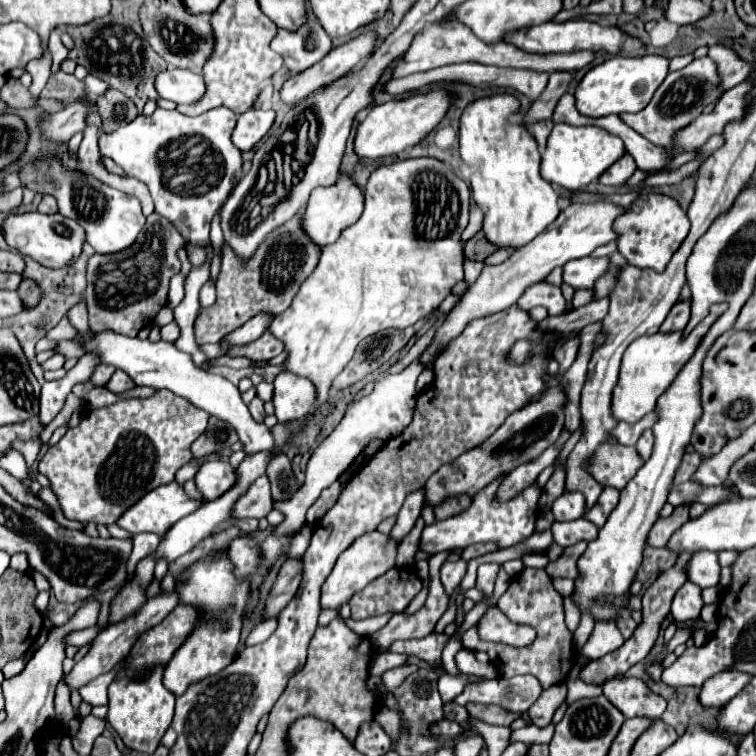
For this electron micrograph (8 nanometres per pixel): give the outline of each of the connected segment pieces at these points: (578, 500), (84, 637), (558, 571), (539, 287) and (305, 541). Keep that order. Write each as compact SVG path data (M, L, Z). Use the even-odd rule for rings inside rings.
M564 492L552 504L554 520L576 520L584 514L584 496L580 492Z
M92 626L92 628L88 628L88 630L78 630L78 632L70 632L68 636L66 636L64 640L64 644L66 646L73 645L78 646L78 648L82 648L84 644L88 644L88 642L92 642L94 638L96 638L96 628Z
M580 540L578 544L564 548L562 556L560 556L558 560L554 560L554 562L548 562L548 566L544 568L544 570L548 572L548 576L552 576L552 578L568 576L568 578L574 580L574 578L576 578L576 560L578 560L580 554L584 552L586 544L588 544L586 540Z
M540 282L540 284L532 284L532 288L528 288L528 292L524 292L518 300L518 308L522 310L532 310L536 306L544 306L552 316L558 316L566 312L568 302L564 300L558 286Z
M309 524L301 529L300 533L298 533L291 541L289 550L287 551L288 558L297 558L304 554L307 550L310 539L312 537L312 532L314 529L313 524Z

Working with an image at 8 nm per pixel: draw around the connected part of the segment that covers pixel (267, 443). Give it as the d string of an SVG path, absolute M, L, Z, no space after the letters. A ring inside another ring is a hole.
M112 330L94 332L90 338L76 332L74 342L86 350L86 354L98 356L102 364L110 364L114 368L124 370L138 386L150 386L150 388L168 388L176 392L178 396L188 398L198 408L206 410L208 414L232 424L240 436L240 442L244 444L244 452L258 452L258 450L272 450L272 436L264 424L258 424L252 420L248 406L242 402L240 390L228 382L222 376L214 376L206 370L200 370L194 366L192 356L178 352L174 344L170 342L150 342L140 338L130 338L116 334Z

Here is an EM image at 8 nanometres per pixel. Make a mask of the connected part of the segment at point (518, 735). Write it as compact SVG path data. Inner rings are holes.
M548 724L544 728L538 728L538 726L526 726L526 728L520 728L520 730L514 730L512 734L512 742L520 740L520 742L526 742L526 744L534 744L534 742L550 742L554 734L554 724Z

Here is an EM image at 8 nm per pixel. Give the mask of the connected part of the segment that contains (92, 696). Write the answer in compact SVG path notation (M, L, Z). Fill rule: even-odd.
M116 670L104 674L104 676L98 676L96 680L92 680L90 684L86 684L84 688L80 688L80 696L82 700L90 702L92 706L100 706L100 704L106 704L108 698L106 698L106 690L112 682L112 678L116 676Z

